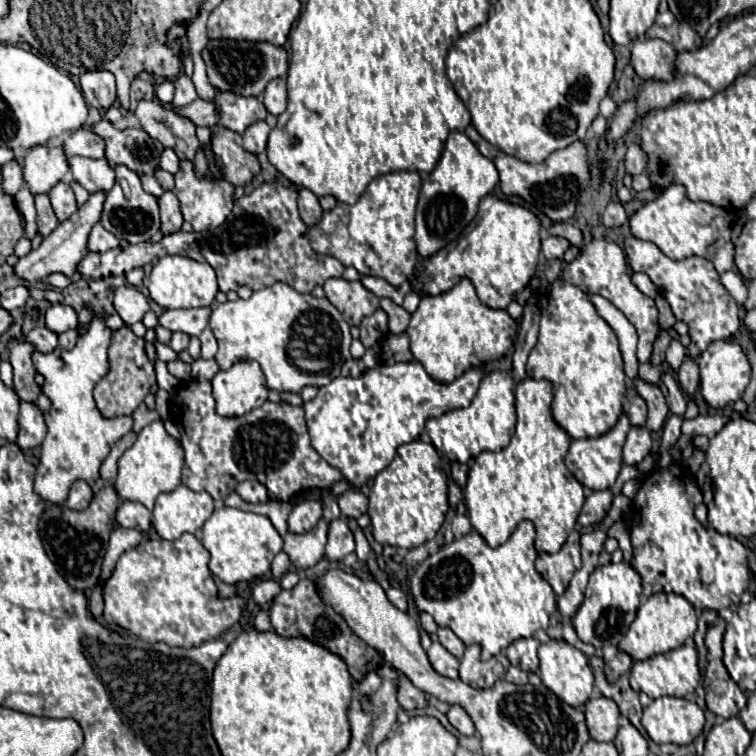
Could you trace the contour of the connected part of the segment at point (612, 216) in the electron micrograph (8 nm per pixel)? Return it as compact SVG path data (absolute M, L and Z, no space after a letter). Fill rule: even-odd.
M610 202L602 214L602 222L606 228L620 228L628 222L628 215L620 202Z

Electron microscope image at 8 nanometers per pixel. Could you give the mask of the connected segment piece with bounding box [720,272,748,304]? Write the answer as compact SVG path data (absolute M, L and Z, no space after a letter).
M724 272L724 274L720 276L720 280L722 280L724 288L734 296L734 300L736 300L738 304L742 304L742 302L746 300L746 296L748 296L746 284L744 284L744 280L742 280L736 272Z

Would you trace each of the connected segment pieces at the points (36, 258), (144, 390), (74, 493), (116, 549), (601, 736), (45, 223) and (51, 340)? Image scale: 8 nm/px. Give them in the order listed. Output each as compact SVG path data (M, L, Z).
M94 192L90 194L90 198L86 200L86 204L76 212L72 214L72 218L68 218L66 222L60 222L60 226L48 236L42 240L42 244L32 250L30 254L26 254L24 258L20 258L16 264L14 264L14 274L30 284L34 282L40 282L44 280L48 274L54 274L54 272L62 272L66 276L72 276L76 272L76 264L80 262L80 258L84 258L84 254L88 252L86 248L86 240L88 240L88 234L92 230L92 226L100 220L102 216L102 206L106 202L106 192Z
M122 326L112 334L108 346L108 374L94 386L94 400L104 418L132 416L134 410L144 402L150 386L156 384L154 362L146 354L144 338L138 338L128 326Z
M76 480L76 482L72 484L72 488L70 488L66 506L72 508L72 510L84 510L90 500L92 500L92 490L90 490L90 486L88 486L84 480Z
M114 528L112 534L110 534L110 546L108 546L108 552L104 556L104 568L102 568L102 574L100 574L100 582L108 580L110 574L112 574L112 566L116 564L116 560L120 558L122 552L138 546L138 542L142 540L140 532L134 530L134 528Z
M598 696L586 702L586 724L596 742L612 742L616 738L618 718L620 710L616 710L616 702L610 698Z
M38 194L34 200L36 200L36 212L38 212L38 232L42 236L48 236L58 226L58 218L46 194Z
M36 326L26 338L36 346L38 352L50 352L56 346L56 334L46 326Z

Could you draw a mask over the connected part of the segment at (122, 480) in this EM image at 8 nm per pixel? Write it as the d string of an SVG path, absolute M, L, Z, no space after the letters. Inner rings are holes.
M156 420L138 434L134 446L128 448L118 460L118 476L114 480L114 488L120 498L140 502L148 510L152 510L158 494L172 492L180 484L182 466L184 466L182 446L164 430L162 420Z

